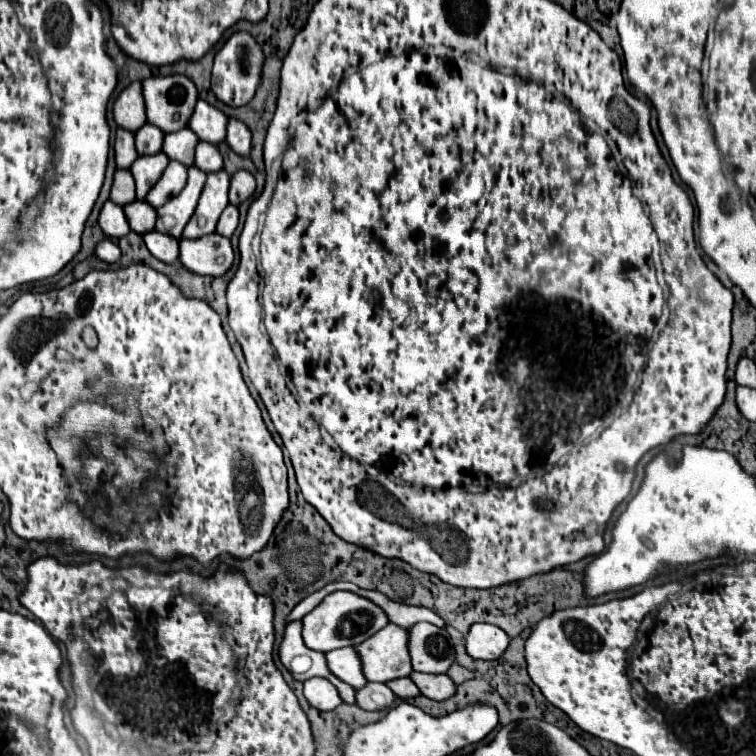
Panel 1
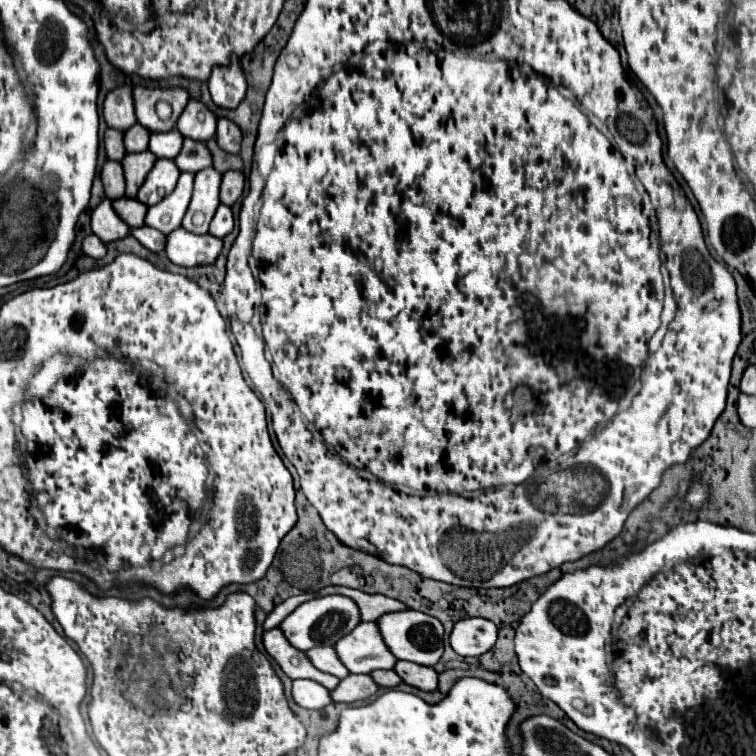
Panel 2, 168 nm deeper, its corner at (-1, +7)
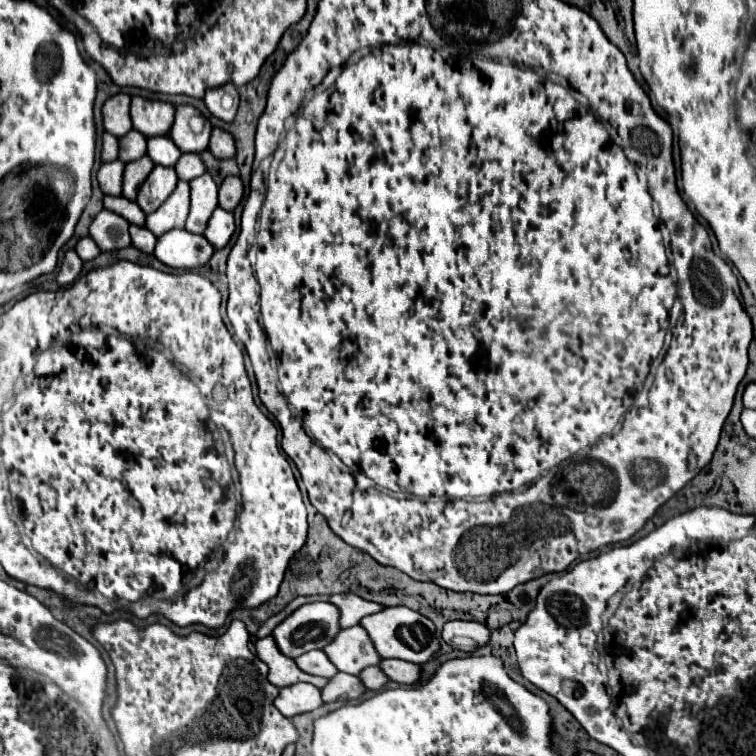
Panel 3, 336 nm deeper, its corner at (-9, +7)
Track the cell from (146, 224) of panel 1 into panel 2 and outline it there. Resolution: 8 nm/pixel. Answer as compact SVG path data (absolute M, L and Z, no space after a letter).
M122 197L122 199L112 201L112 205L116 207L116 213L118 213L130 227L142 227L142 225L144 225L144 217L146 217L148 207L146 207L144 203L140 203L138 199Z

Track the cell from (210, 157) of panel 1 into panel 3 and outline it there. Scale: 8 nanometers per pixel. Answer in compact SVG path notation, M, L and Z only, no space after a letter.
M184 153L184 155L176 161L174 171L176 171L178 179L182 179L182 181L192 181L192 179L200 177L206 169L204 169L204 163L202 163L200 155L194 155L194 153Z

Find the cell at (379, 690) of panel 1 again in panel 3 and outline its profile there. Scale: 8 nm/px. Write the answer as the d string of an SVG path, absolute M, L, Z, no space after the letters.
M336 673L332 679L328 679L326 687L322 689L322 701L352 701L358 699L364 691L366 689L358 677L348 673Z

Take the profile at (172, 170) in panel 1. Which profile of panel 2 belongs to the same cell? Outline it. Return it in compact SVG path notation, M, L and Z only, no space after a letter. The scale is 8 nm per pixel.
M158 159L152 171L148 173L144 185L138 191L138 199L144 205L156 205L160 199L170 195L180 177L180 169L172 159Z

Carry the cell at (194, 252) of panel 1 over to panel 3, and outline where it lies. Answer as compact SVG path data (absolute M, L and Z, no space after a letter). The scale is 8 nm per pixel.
M172 229L164 233L158 237L154 247L156 259L174 269L202 267L212 257L212 253L212 245L202 235L188 233L186 229Z

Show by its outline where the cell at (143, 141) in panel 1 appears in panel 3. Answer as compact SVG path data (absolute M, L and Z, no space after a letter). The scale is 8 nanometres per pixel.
M130 131L118 139L118 159L122 163L136 161L146 155L146 137L138 131Z

